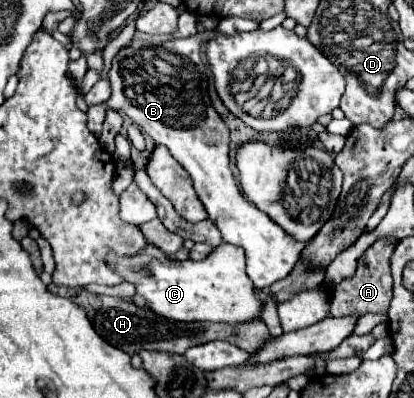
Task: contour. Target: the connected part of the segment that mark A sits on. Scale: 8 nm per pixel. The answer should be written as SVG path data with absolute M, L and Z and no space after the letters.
M381 237L371 247L365 249L365 253L357 261L357 271L351 277L345 277L333 293L331 301L331 315L333 317L345 317L345 313L385 313L389 309L391 297L393 297L393 277L391 277L391 253L395 251L397 239L393 237Z

